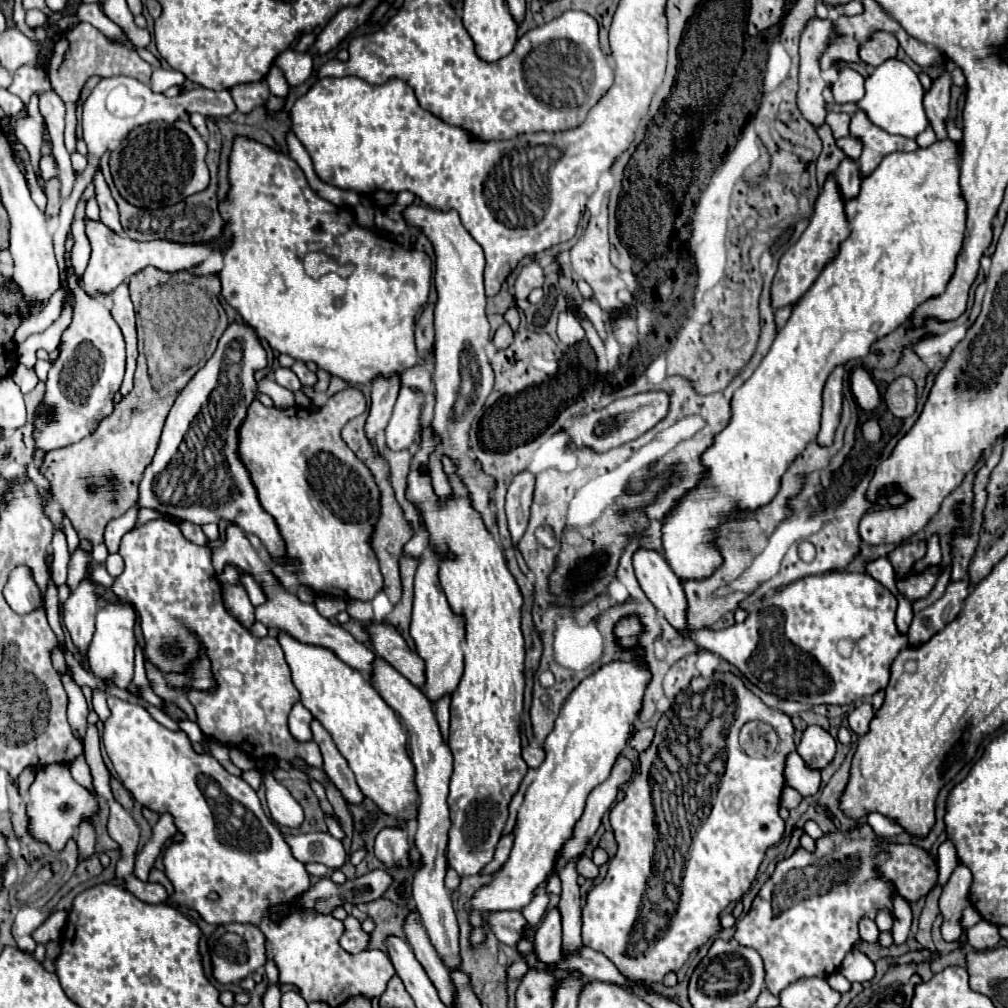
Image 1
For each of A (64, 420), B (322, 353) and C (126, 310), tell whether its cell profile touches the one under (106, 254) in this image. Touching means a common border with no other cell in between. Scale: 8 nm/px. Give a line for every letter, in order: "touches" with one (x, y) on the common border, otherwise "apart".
A: touches (94, 296)
B: touches (231, 238)
C: touches (115, 288)

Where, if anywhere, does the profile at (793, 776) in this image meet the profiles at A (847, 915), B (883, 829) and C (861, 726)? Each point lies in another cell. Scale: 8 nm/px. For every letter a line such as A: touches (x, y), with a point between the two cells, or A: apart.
A: apart
B: apart
C: apart

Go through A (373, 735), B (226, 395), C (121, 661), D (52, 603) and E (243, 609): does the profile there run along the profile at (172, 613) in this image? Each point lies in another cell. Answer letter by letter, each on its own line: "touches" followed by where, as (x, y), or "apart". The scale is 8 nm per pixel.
A: touches (289, 668)
B: touches (122, 537)
C: touches (131, 605)
D: apart
E: touches (231, 612)

